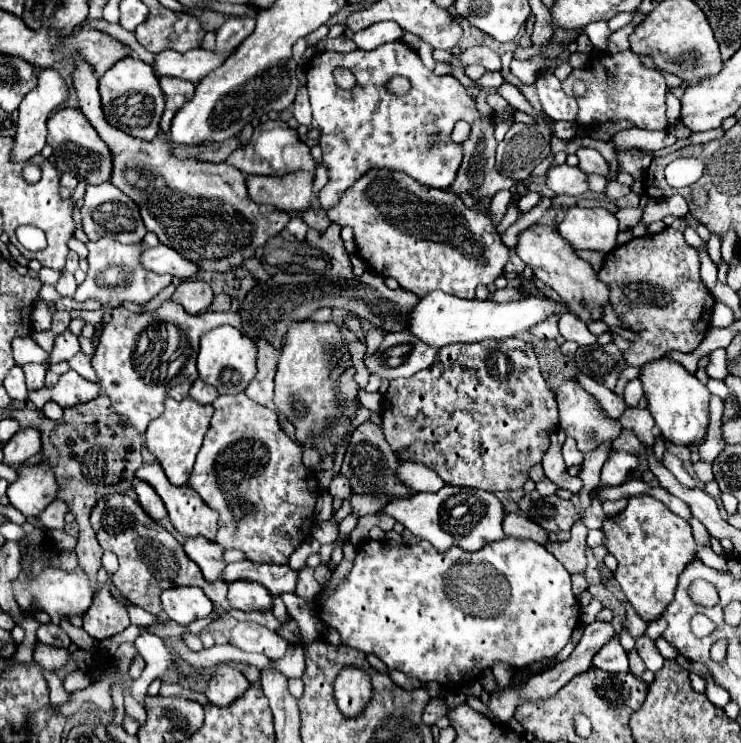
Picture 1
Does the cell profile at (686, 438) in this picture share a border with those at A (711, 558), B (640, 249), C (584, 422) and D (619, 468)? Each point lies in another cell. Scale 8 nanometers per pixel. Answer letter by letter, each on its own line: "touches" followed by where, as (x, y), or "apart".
A: apart
B: touches (652, 361)
C: apart
D: apart

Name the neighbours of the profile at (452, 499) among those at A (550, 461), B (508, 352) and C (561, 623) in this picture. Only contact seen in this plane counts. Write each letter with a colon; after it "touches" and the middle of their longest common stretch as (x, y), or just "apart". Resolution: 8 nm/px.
A: apart
B: touches (470, 487)
C: touches (458, 546)

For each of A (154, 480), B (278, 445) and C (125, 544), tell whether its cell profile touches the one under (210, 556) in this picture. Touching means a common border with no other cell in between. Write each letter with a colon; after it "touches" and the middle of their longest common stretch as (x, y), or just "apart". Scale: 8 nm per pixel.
A: touches (203, 536)
B: touches (219, 544)
C: touches (196, 565)

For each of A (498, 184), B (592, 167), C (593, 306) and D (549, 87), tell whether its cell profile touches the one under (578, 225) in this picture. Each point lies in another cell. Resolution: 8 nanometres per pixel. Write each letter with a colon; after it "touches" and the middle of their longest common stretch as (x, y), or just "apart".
A: apart
B: apart
C: touches (566, 240)
D: apart

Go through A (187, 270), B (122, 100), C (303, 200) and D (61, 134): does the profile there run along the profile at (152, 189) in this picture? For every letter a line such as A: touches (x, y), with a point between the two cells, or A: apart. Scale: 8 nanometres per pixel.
A: touches (181, 255)
B: touches (112, 124)
C: touches (263, 203)
D: touches (100, 139)

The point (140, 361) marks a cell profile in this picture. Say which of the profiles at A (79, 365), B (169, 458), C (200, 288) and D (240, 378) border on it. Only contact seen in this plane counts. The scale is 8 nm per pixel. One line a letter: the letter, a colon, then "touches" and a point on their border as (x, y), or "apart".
A: touches (94, 370)
B: touches (163, 410)
C: touches (183, 307)
D: touches (199, 343)

